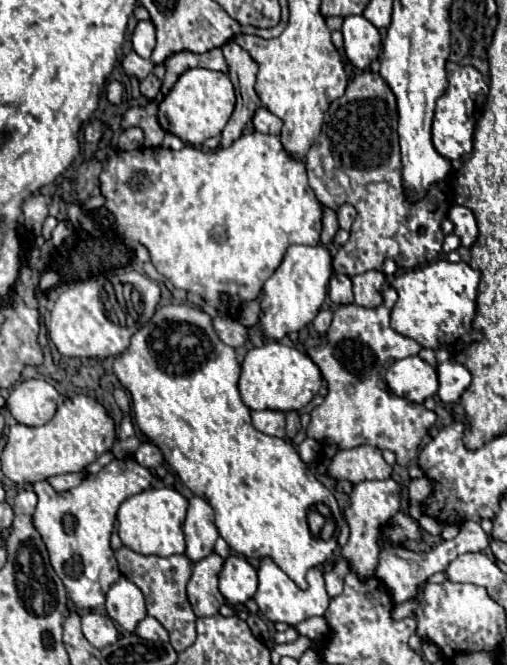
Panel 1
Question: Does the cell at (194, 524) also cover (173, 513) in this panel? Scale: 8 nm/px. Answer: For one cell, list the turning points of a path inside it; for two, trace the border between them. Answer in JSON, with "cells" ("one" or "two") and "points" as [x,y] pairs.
{"cells":"two","points":[[184,554],[186,545],[185,536],[183,533],[183,523],[184,518],[186,518],[187,516],[189,497]]}

